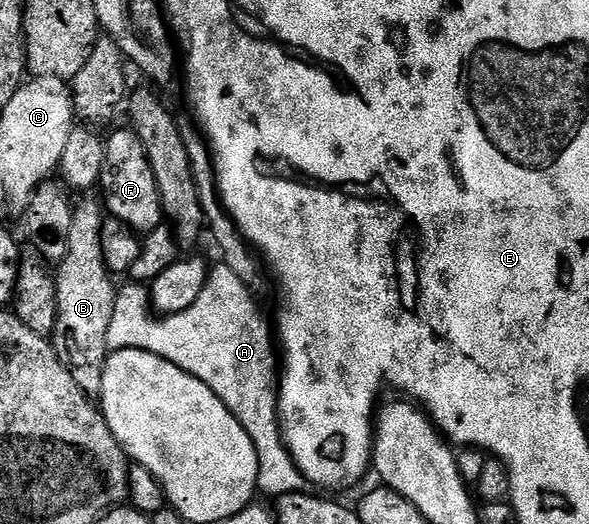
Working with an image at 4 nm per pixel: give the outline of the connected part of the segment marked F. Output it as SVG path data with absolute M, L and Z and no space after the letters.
M133 129L125 130L105 136L106 156L100 184L101 190L106 190L104 207L113 218L120 220L133 232L149 233L164 223L160 189L156 189L156 177L152 177L152 165L148 161L148 153L144 153L140 137Z

